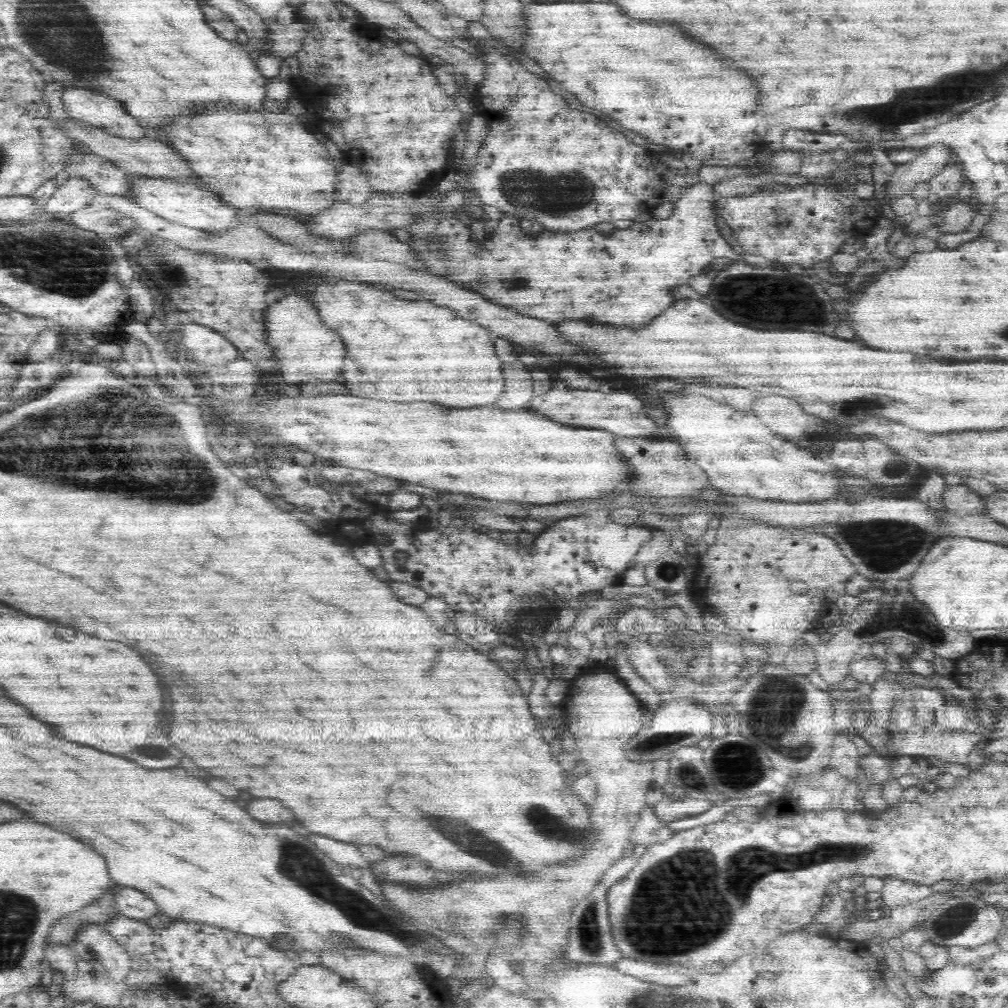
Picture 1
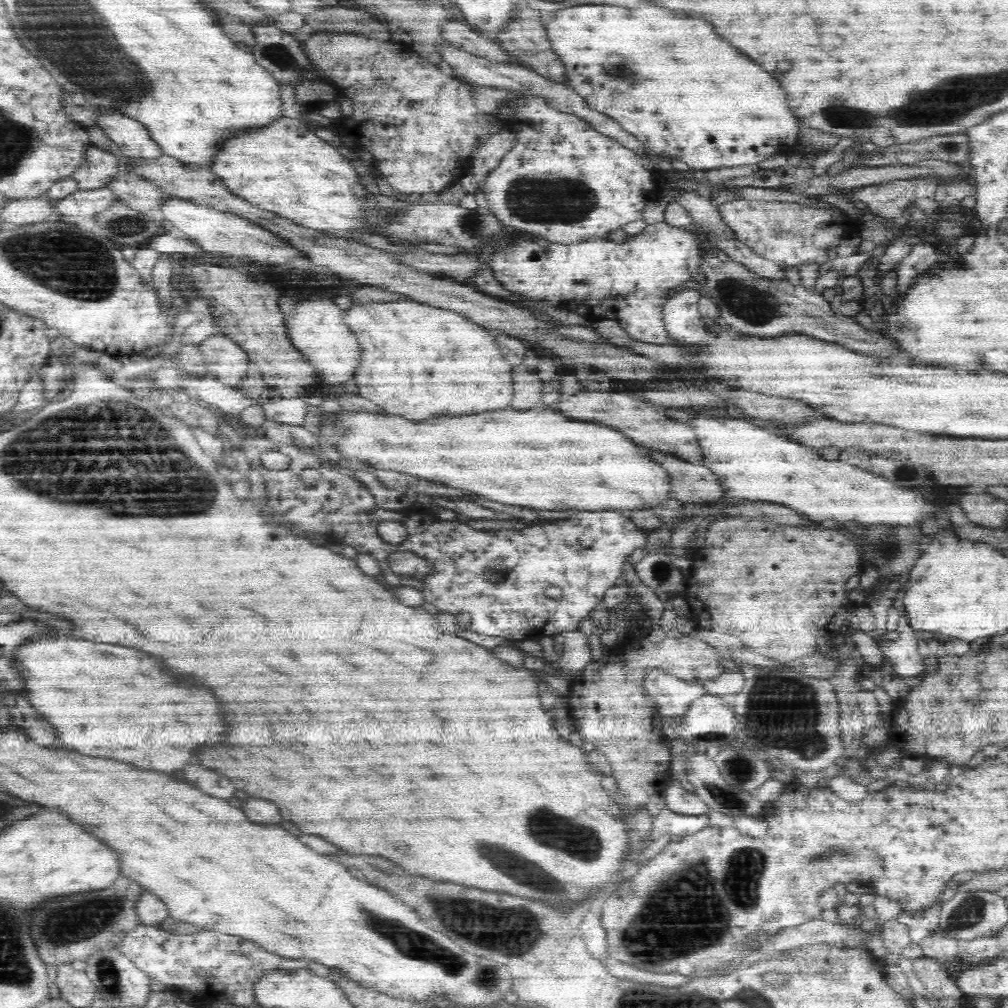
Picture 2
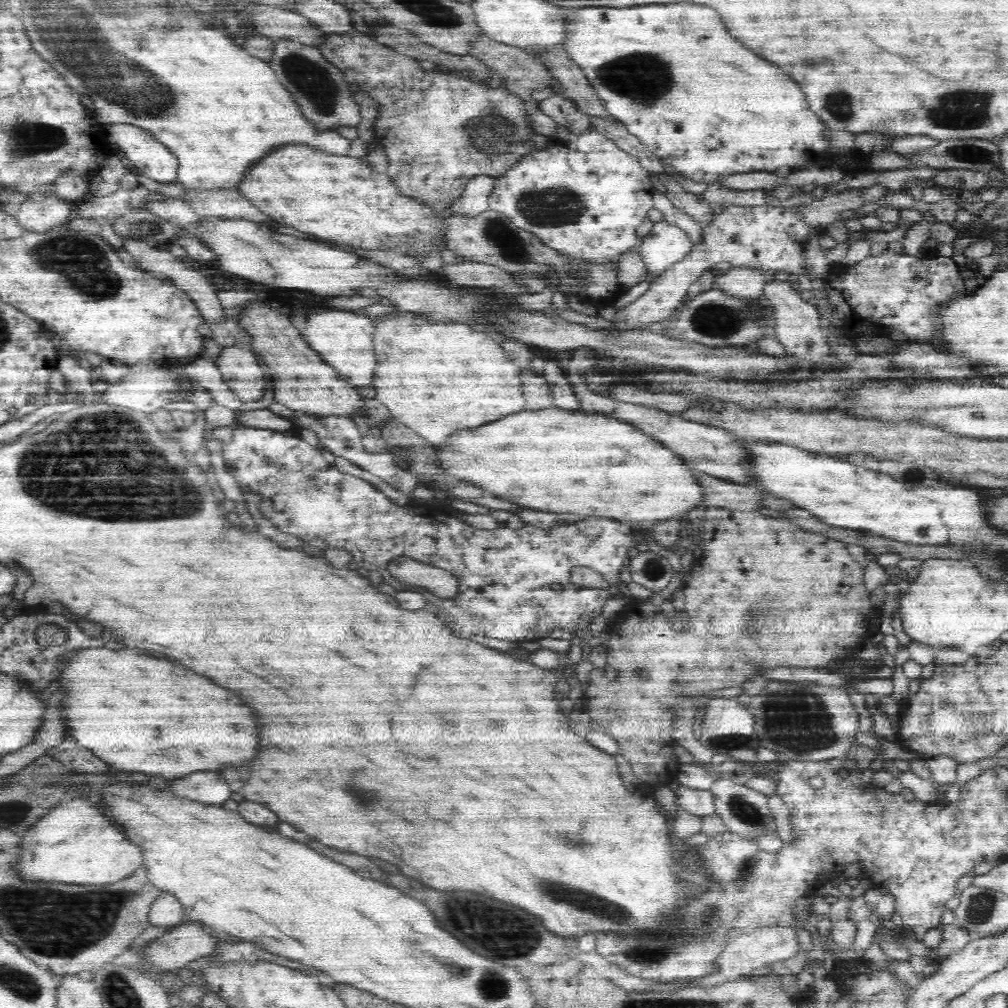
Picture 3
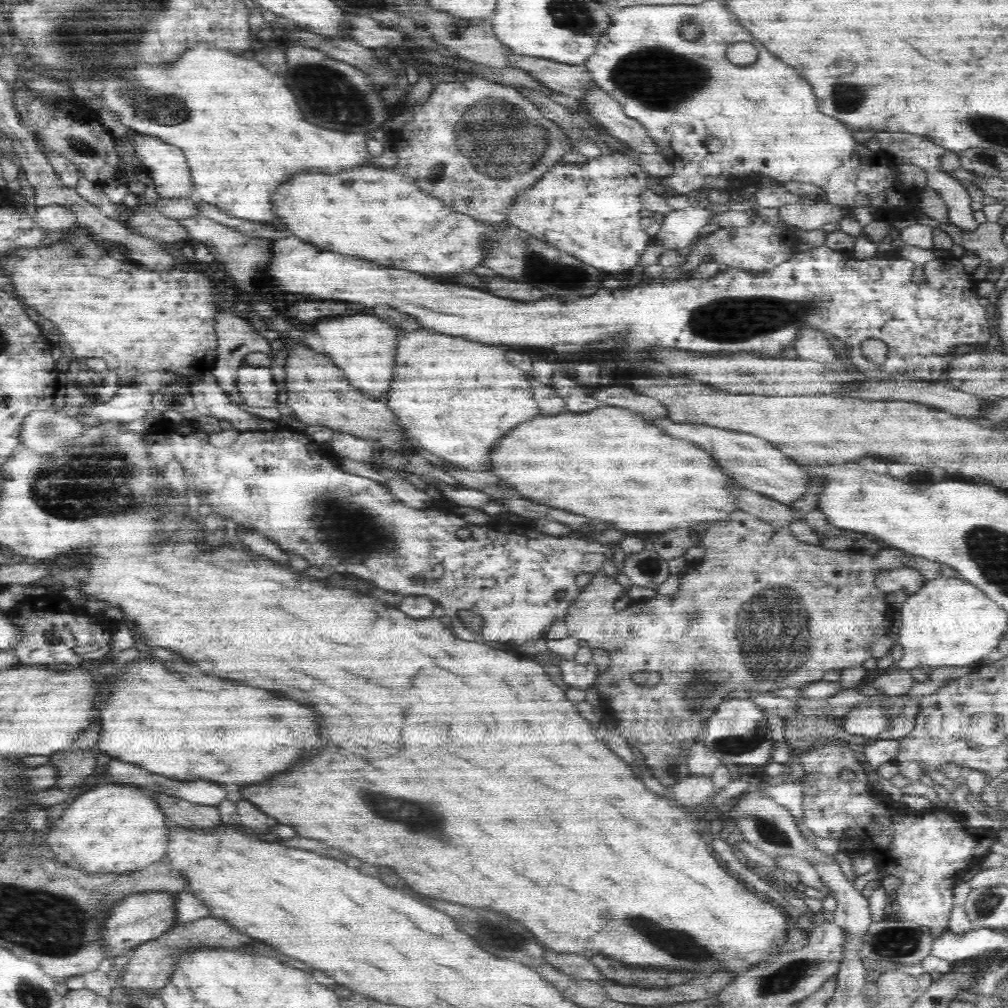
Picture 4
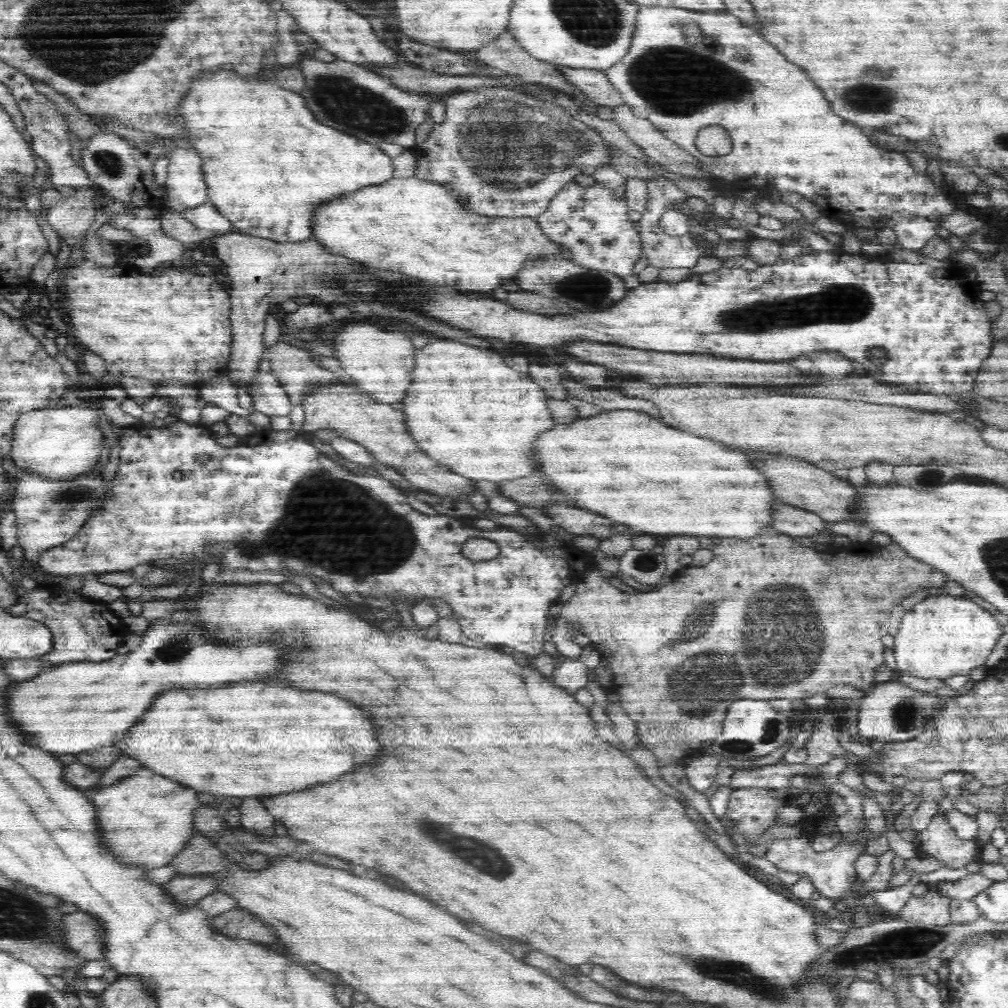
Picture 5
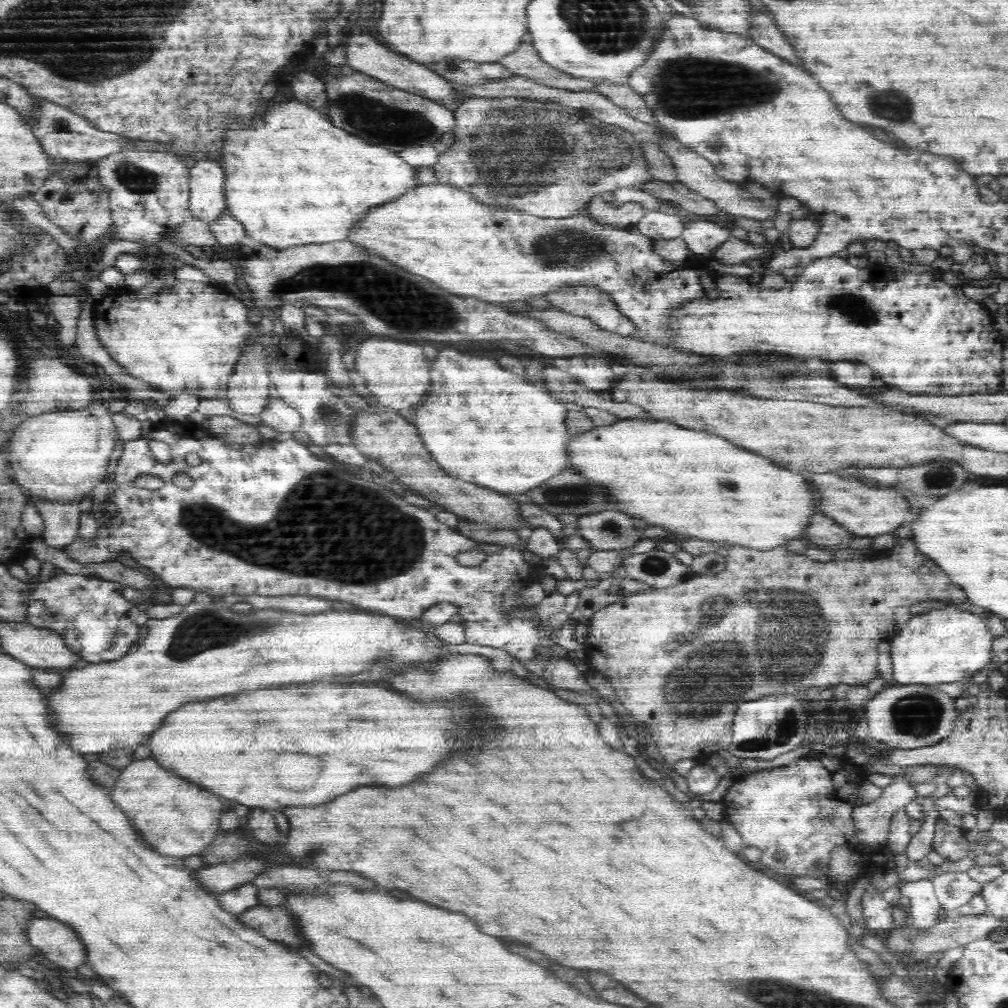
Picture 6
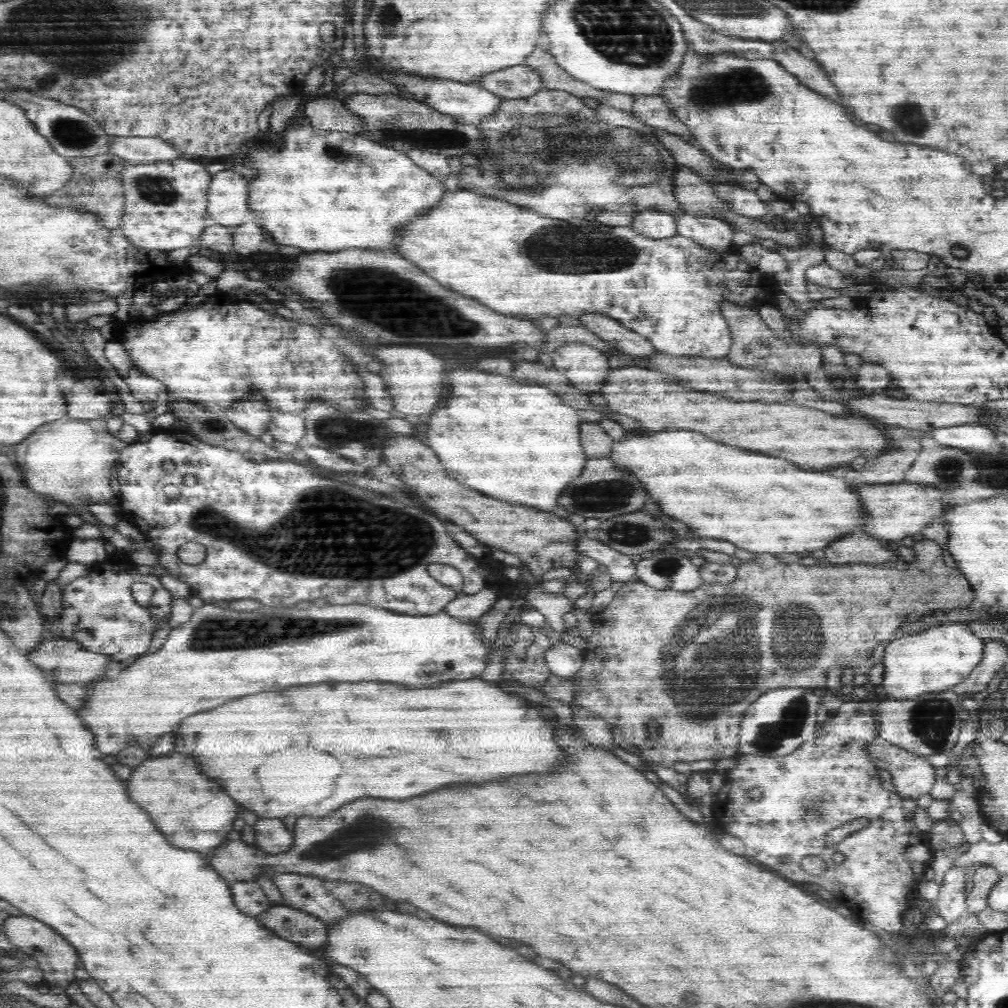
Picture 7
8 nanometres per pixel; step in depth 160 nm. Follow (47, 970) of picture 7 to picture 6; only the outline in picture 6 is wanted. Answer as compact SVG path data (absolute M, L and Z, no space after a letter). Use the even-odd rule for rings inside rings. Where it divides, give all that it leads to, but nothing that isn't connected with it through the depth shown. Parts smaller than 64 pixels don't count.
M53 917L38 918L32 922L31 943L43 952L44 956L65 970L76 970L79 965L88 962L87 945L80 938L79 930Z

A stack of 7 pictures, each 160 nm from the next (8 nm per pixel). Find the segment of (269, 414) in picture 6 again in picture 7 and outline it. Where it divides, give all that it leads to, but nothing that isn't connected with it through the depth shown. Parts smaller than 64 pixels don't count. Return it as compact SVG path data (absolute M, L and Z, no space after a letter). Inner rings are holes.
M272 409L272 417L267 427L275 440L297 445L304 441L306 426L299 413Z

